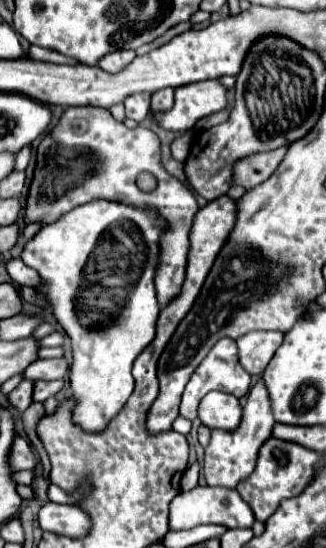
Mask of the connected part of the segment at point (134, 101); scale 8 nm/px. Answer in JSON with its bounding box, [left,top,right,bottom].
[125,93,149,121]

